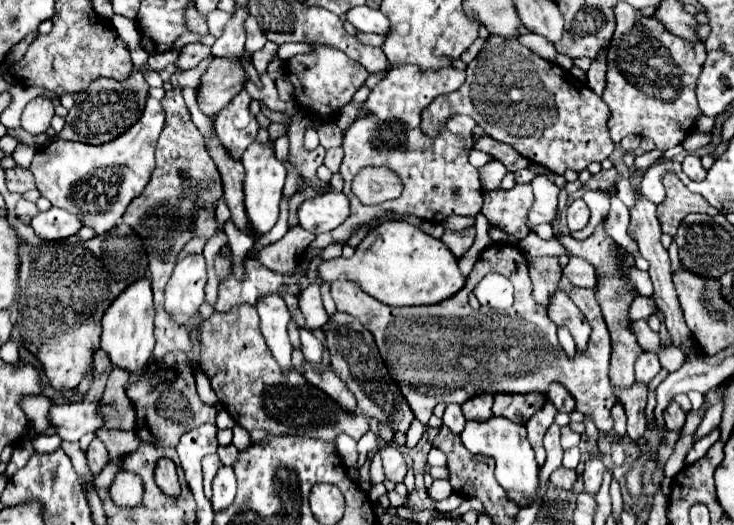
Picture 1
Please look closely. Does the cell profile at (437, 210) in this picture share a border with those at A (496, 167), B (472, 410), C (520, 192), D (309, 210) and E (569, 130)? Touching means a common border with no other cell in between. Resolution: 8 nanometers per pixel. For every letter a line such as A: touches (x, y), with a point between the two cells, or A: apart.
A: touches (480, 181)
B: apart
C: touches (483, 202)
D: touches (344, 220)
E: touches (448, 118)

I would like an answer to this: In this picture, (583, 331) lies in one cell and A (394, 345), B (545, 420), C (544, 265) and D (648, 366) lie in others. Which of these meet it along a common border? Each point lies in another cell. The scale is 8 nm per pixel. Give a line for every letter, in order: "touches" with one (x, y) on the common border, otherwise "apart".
A: touches (585, 318)
B: apart
C: touches (551, 299)
D: apart

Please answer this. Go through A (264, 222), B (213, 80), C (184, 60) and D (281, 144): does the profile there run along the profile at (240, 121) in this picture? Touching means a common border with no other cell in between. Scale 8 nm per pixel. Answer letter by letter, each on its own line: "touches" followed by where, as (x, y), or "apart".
A: touches (246, 148)
B: touches (227, 103)
C: apart
D: apart

